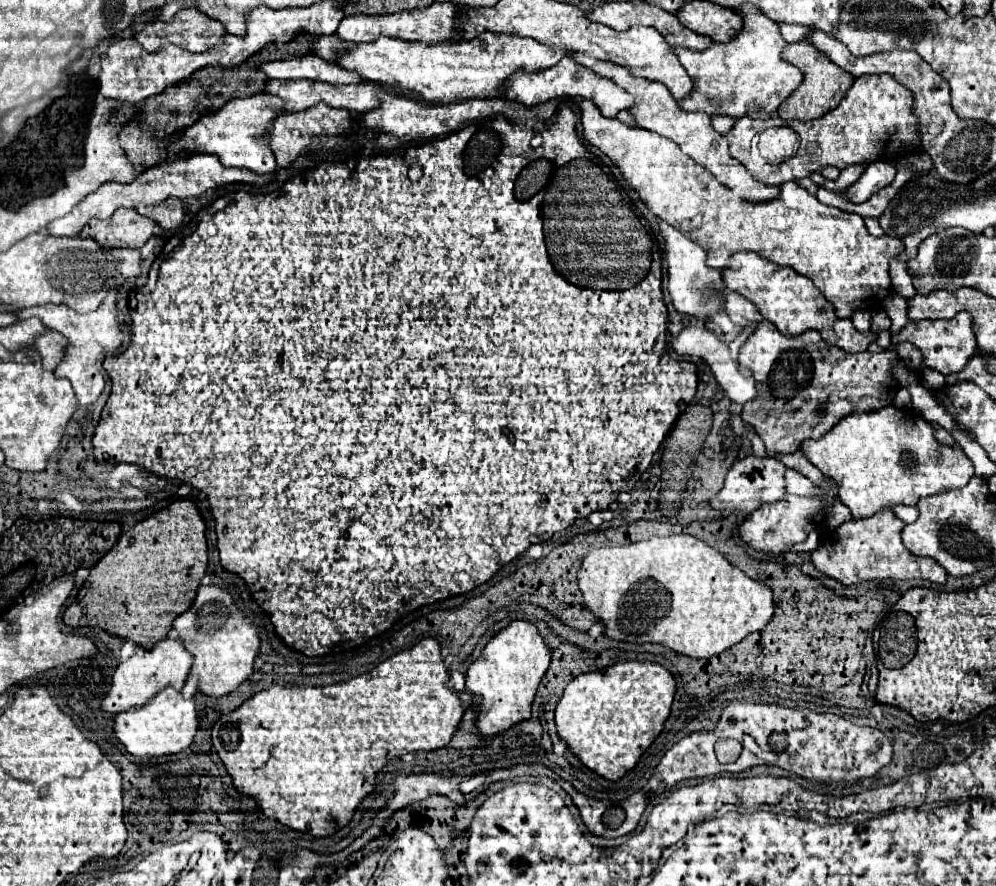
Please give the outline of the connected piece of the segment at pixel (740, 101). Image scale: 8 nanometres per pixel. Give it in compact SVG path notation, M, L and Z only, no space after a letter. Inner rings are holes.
M747 4L733 10L743 18L743 28L731 42L711 44L703 52L673 46L673 54L693 80L693 90L687 98L679 100L679 106L687 112L701 110L709 116L723 114L731 118L749 116L765 120L775 116L779 104L799 86L803 74L799 68L781 58L781 50L787 42L783 42L779 26L771 18Z

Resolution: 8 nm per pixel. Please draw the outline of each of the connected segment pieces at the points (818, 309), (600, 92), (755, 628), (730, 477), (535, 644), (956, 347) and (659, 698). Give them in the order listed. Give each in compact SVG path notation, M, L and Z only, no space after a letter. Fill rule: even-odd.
M753 252L735 254L735 260L739 262L739 270L723 270L725 286L751 300L761 312L761 316L773 322L781 334L797 336L805 330L817 330L829 346L837 346L847 352L865 352L869 344L877 340L875 332L861 334L859 330L855 330L849 318L837 318L831 302L827 302L823 294L819 294L819 290L809 278L799 276L795 270L771 264L765 258L755 256Z
M563 58L557 66L551 66L539 74L519 72L511 80L507 80L507 84L503 86L503 92L509 100L523 102L525 106L535 106L535 104L565 98L565 96L581 96L581 98L593 100L599 106L601 114L607 118L615 118L617 112L635 104L635 98L631 98L631 94L627 94L625 90L619 90L619 86L615 86L613 82L607 82L607 78L599 78L597 74L591 74L591 70L587 70L585 66L571 62L571 58Z
M689 534L653 536L627 546L591 550L581 564L577 584L587 610L603 622L607 638L631 644L661 644L697 660L717 656L745 636L763 630L773 616L773 598L765 584L747 578L717 550Z
M747 456L743 460L737 460L731 470L727 472L723 490L711 500L711 508L715 510L731 510L731 512L743 512L753 514L761 504L779 502L785 496L785 470L787 466L779 458L757 458Z
M513 622L509 628L499 632L493 644L487 644L481 658L467 670L465 690L479 696L473 704L477 712L477 734L485 738L481 746L489 746L489 740L515 724L531 718L531 704L537 694L539 682L545 676L551 662L551 652L539 636L537 628L529 622Z
M959 312L951 320L921 320L921 322L907 322L901 330L901 342L911 342L915 348L921 350L923 366L941 372L943 376L961 372L965 362L977 350L975 334L971 330L971 316L967 312Z
M617 662L605 670L579 674L555 708L557 734L593 772L615 782L633 770L641 754L661 734L675 694L675 678L655 662Z

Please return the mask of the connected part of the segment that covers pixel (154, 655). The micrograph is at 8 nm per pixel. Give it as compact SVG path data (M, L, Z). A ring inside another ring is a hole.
M165 638L157 642L149 652L143 648L137 648L127 662L121 662L117 666L111 682L113 686L105 696L105 700L101 702L101 710L111 716L117 716L121 712L129 712L145 706L165 686L173 686L175 690L181 690L187 680L189 668L191 668L191 654L183 648L183 644L177 638Z

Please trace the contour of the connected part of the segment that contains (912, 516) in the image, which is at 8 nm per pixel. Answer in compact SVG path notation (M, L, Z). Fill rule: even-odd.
M895 506L893 508L893 514L897 516L897 518L901 518L905 524L911 524L911 522L915 522L917 520L917 516L919 516L919 510L917 510L917 506Z

